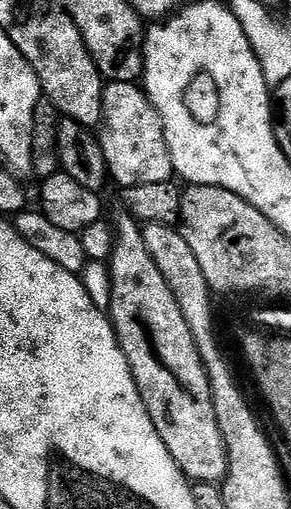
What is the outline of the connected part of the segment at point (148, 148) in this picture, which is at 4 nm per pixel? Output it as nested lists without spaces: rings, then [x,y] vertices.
[[[111,82],[104,87],[102,128],[99,140],[103,143],[103,160],[119,186],[132,188],[138,184],[172,179],[171,155],[165,142],[163,123],[146,91],[138,83]]]

